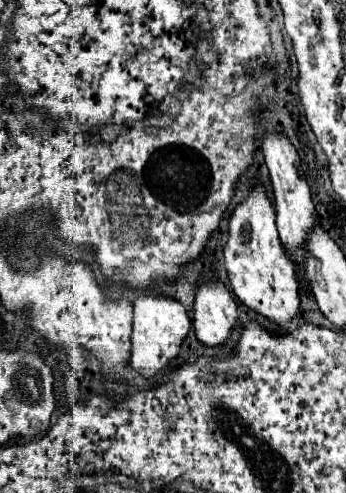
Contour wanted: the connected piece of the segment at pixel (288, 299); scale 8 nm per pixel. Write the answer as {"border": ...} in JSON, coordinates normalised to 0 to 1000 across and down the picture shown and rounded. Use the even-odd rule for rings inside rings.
{"border":[[[754,373],[725,385],[720,402],[702,406],[668,438],[662,487],[650,495],[650,544],[673,596],[714,625],[737,629],[801,661],[829,661],[858,641],[864,576],[853,564],[853,544],[847,531],[818,515],[795,458],[795,426]]]}

